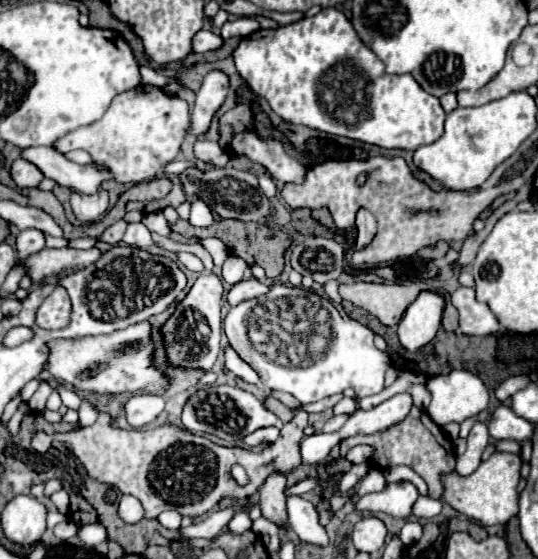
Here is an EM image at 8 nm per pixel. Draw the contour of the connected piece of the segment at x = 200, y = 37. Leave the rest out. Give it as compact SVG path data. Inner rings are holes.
M199 30L193 38L193 50L195 52L209 52L223 46L223 38L209 30Z

